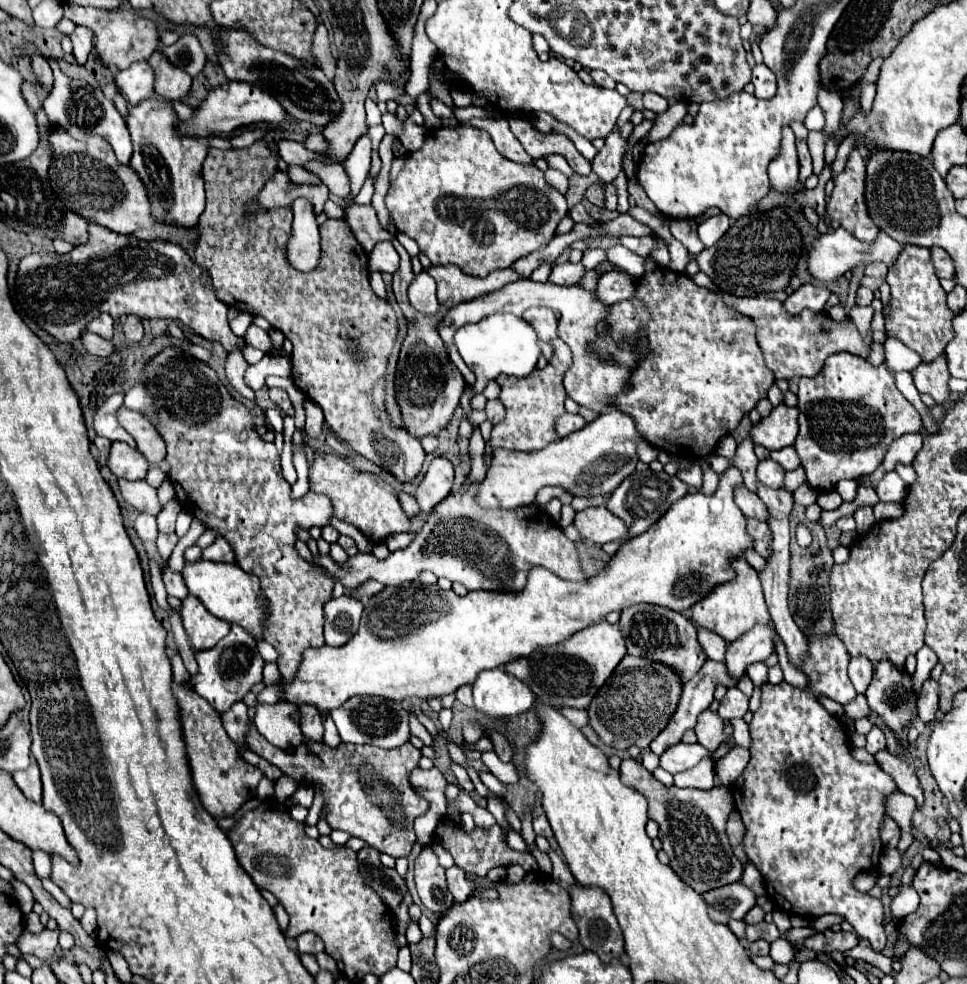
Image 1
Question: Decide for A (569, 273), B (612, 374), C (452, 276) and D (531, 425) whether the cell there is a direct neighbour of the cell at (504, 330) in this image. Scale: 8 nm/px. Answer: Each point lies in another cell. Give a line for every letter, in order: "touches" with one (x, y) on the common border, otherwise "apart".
A: apart
B: touches (472, 323)
C: apart
D: touches (514, 375)

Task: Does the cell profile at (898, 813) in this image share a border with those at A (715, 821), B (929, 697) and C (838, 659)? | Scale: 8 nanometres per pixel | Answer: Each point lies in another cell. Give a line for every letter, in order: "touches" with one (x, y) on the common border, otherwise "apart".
A: apart
B: apart
C: touches (887, 800)

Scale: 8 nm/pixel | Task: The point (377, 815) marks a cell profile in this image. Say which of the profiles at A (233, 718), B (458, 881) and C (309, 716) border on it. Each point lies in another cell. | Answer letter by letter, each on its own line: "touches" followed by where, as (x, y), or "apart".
A: touches (245, 732)
B: apart
C: touches (313, 740)

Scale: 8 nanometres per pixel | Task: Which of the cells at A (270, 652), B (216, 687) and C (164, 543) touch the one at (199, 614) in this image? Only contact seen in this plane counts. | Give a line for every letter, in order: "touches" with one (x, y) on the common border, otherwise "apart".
A: apart
B: touches (217, 642)
C: apart

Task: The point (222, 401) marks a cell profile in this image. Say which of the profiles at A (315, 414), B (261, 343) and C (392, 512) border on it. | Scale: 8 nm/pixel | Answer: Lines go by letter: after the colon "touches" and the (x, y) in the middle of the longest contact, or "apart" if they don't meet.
A: apart
B: apart
C: touches (327, 497)

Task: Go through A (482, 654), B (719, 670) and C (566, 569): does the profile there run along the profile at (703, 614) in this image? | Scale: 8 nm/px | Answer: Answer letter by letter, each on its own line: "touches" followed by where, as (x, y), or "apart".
A: touches (719, 584)
B: apart
C: apart

